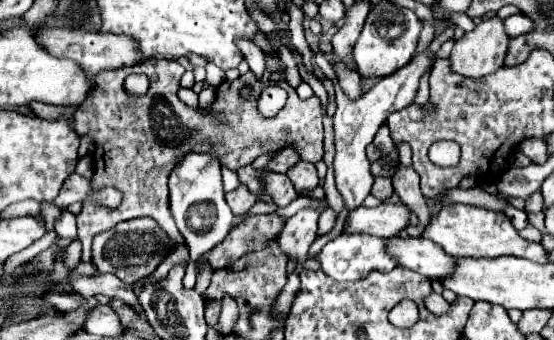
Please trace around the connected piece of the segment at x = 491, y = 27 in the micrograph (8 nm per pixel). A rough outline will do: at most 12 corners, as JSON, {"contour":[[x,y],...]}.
{"contour":[[493,16],[463,34],[451,70],[483,78],[503,66],[509,36]]}

